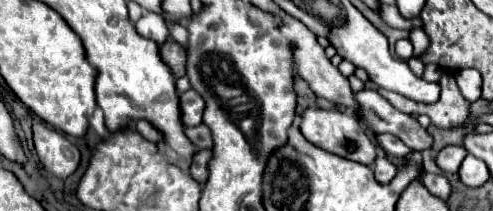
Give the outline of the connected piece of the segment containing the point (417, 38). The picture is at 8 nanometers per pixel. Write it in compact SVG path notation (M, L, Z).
M423 30L411 32L411 38L413 38L413 58L423 56L423 52L429 48L429 40L427 40L425 32Z

